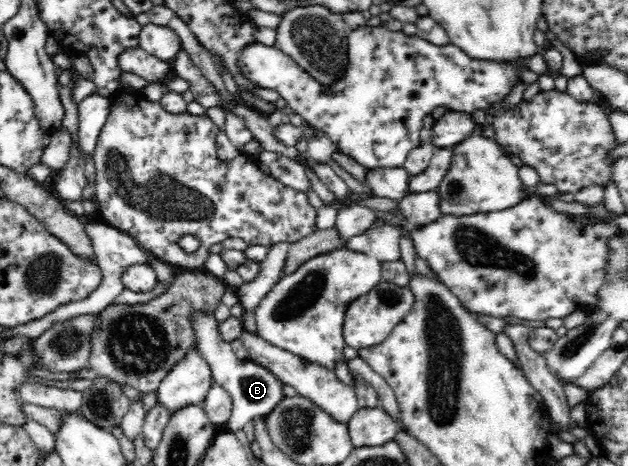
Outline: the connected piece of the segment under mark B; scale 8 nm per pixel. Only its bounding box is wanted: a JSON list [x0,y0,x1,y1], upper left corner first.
[194,316,284,433]

